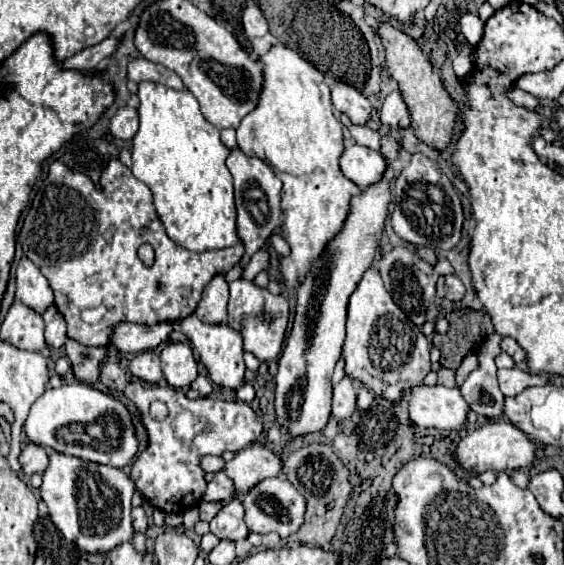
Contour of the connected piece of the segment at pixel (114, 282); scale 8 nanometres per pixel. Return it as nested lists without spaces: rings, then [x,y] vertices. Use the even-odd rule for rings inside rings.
[[[119,158],[105,166],[99,186],[101,188],[97,188],[97,184],[83,172],[75,172],[63,162],[51,162],[47,178],[39,186],[19,232],[19,242],[25,256],[37,264],[53,288],[55,306],[67,322],[67,336],[71,340],[85,346],[107,346],[111,328],[119,322],[149,326],[159,322],[179,322],[195,312],[205,284],[217,274],[225,276],[245,254],[241,242],[231,248],[205,252],[191,252],[179,244],[173,244],[157,218],[151,190],[139,182],[131,168],[127,168]],[[145,242],[155,250],[155,262],[151,268],[145,268],[137,258],[137,248]]]

